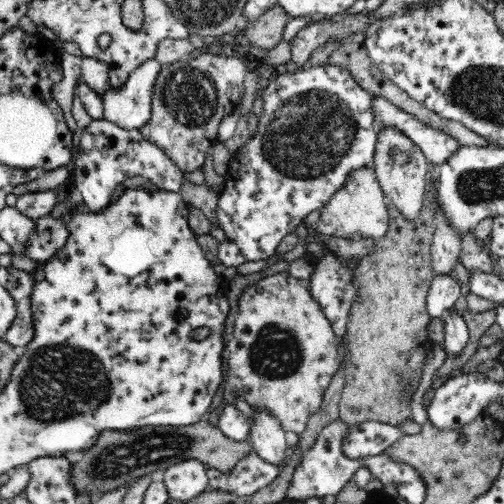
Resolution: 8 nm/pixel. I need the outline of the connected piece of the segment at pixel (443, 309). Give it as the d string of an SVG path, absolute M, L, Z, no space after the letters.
M453 274L435 276L426 298L426 308L430 318L443 317L454 307L454 302L465 293L465 290Z

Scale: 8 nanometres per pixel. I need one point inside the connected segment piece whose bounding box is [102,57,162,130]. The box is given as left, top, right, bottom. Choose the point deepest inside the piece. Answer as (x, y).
(129, 106)

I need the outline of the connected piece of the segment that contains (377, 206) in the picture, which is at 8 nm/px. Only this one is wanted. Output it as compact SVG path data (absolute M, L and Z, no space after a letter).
M362 166L352 170L352 174L346 178L346 184L338 192L334 192L330 202L321 210L320 220L310 231L320 232L320 236L378 239L387 234L389 221L385 194L377 181L377 176L368 170L367 166Z

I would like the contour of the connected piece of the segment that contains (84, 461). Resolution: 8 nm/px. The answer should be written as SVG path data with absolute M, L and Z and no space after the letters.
M225 353L222 361L220 388L208 408L207 415L194 424L188 426L144 426L136 428L132 432L104 430L92 448L82 450L82 459L77 463L72 463L70 481L73 486L85 494L91 494L94 500L98 500L104 493L123 487L134 478L156 472L156 470L164 470L170 465L184 462L188 458L199 460L208 468L230 472L242 458L246 458L254 450L249 439L234 441L226 437L217 426L207 422L208 414L223 399L223 392L227 385L227 372L228 356Z

